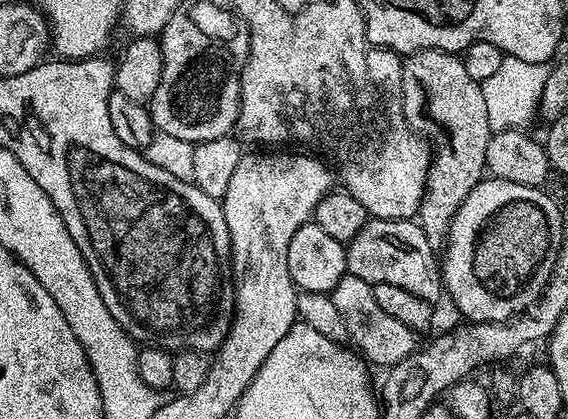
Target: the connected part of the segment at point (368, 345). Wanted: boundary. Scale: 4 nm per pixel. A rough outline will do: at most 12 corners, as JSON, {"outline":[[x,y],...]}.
{"outline":[[347,273],[331,294],[348,342],[370,364],[394,367],[418,332]]}

